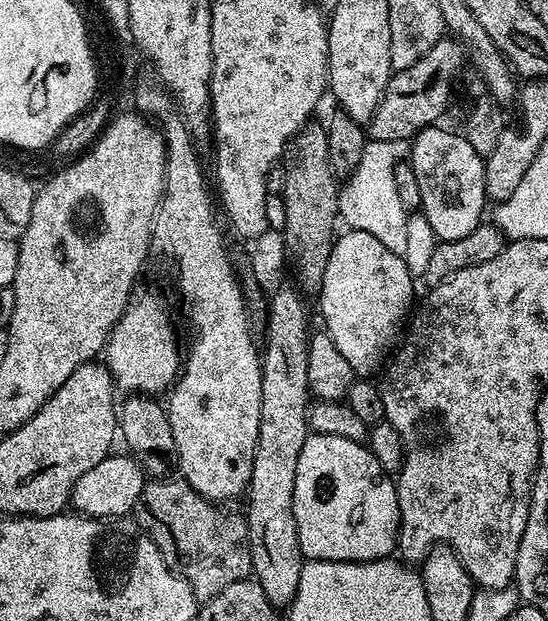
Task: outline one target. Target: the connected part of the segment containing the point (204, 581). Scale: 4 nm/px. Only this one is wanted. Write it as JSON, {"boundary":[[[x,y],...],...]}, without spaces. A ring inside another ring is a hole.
{"boundary":[[[167,478],[146,482],[135,508],[137,526],[155,541],[163,561],[189,582],[199,601],[223,593],[235,581],[250,578],[253,566],[244,514],[240,510],[224,511],[224,506],[195,493],[186,479]]]}

